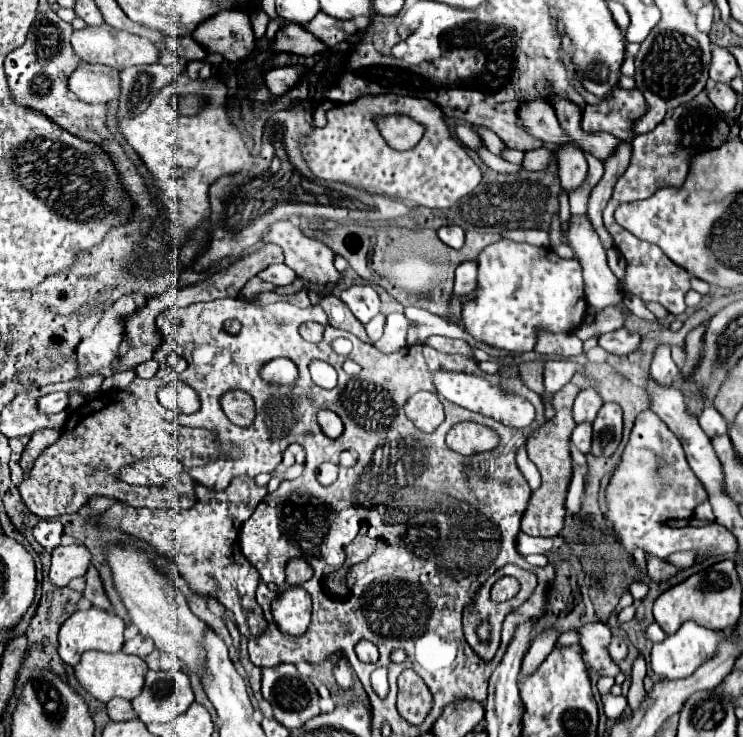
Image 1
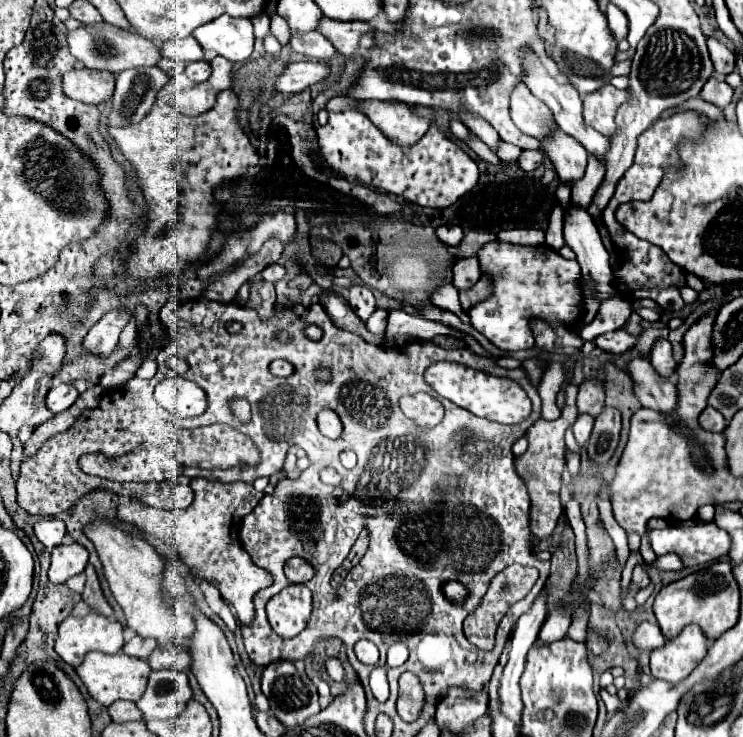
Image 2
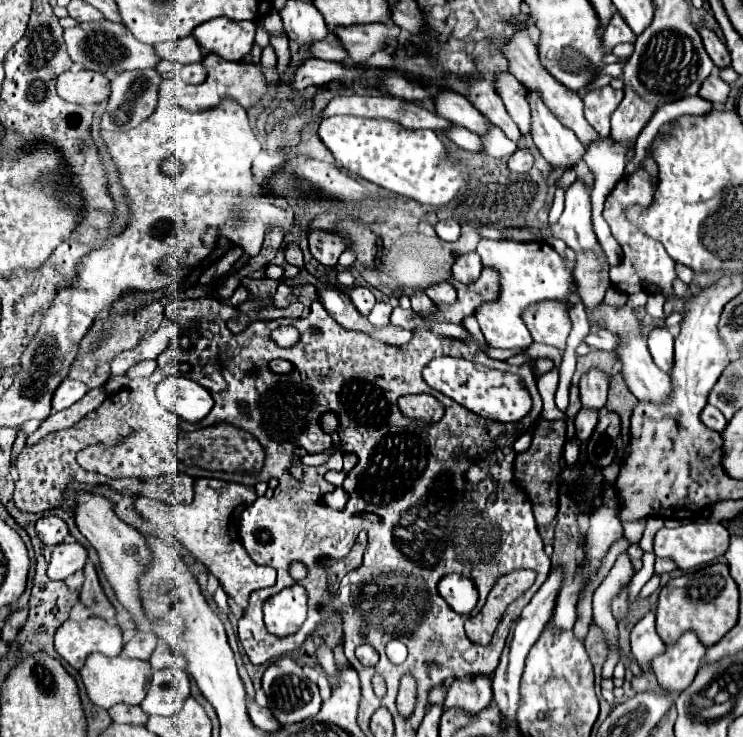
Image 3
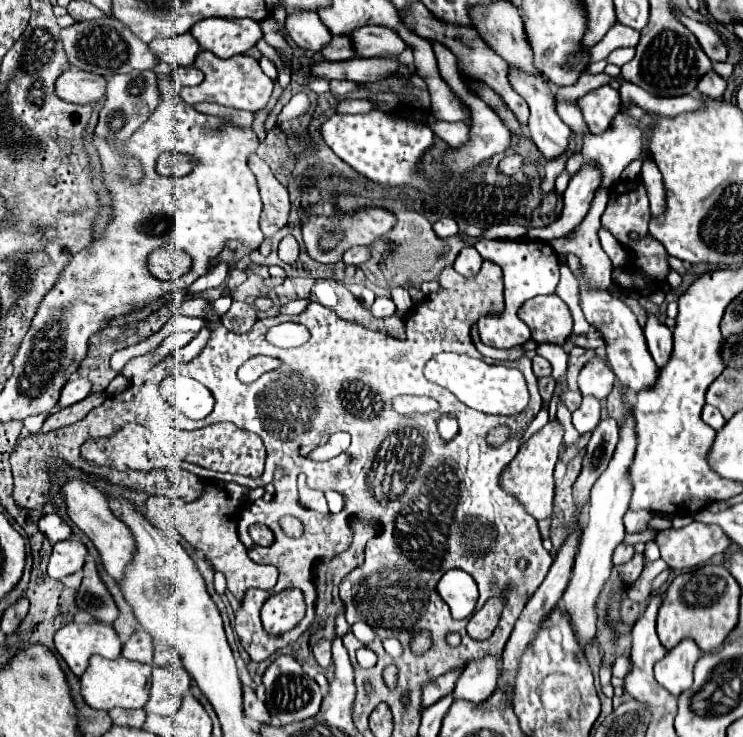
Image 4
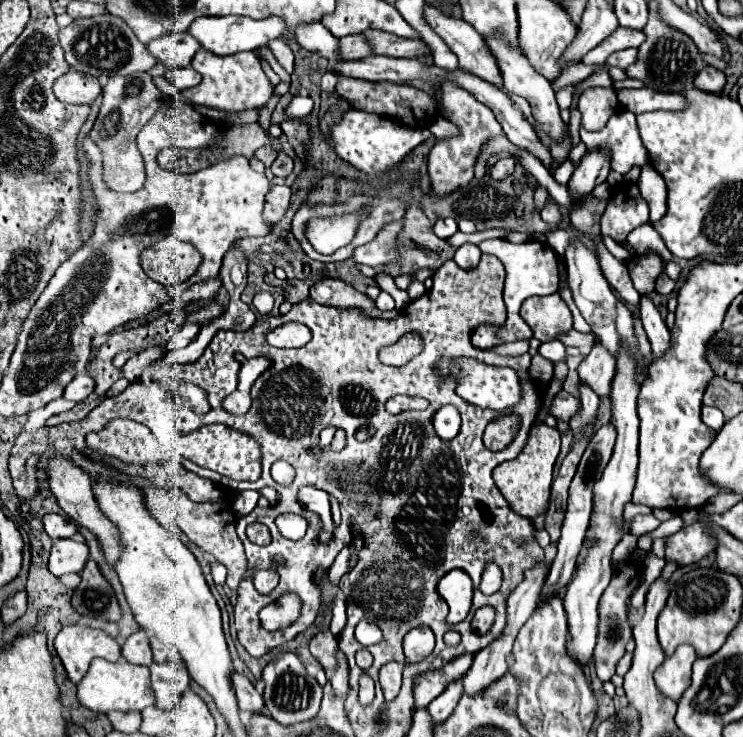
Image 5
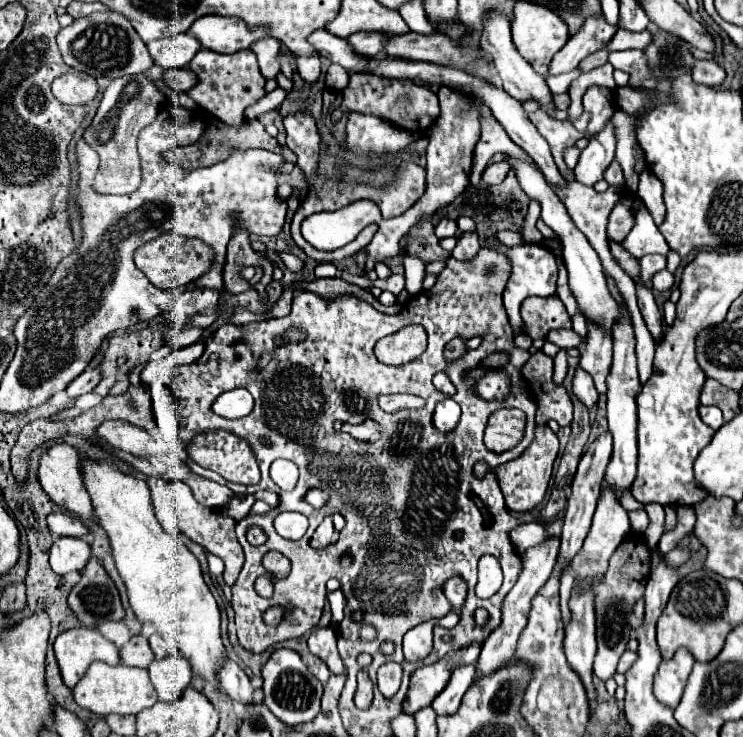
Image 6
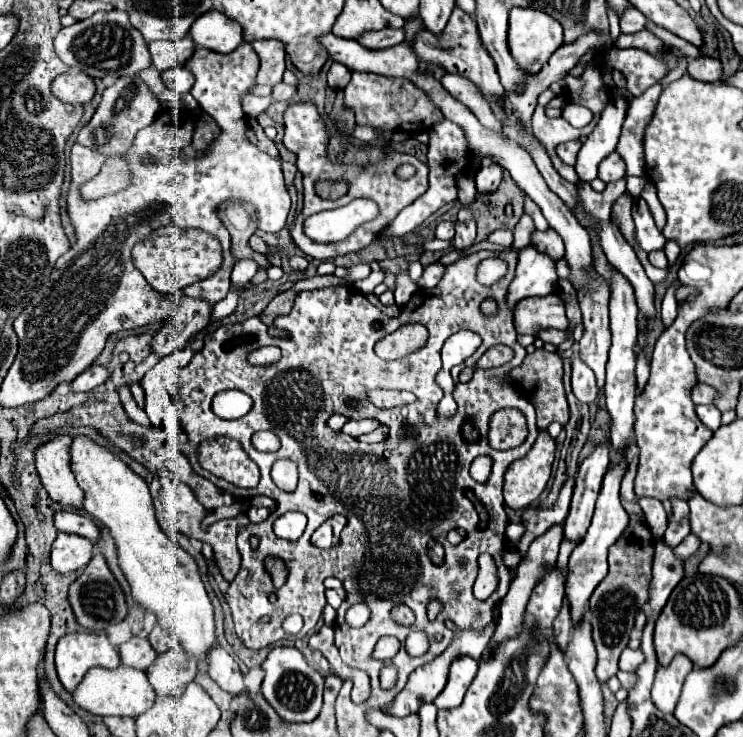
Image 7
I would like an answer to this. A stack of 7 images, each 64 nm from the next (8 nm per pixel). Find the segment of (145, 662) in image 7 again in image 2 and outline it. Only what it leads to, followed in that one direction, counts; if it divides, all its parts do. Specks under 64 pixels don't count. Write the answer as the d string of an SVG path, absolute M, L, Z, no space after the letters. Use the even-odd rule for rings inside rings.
M134 636L130 642L124 644L122 652L128 656L136 656L136 658L148 658L152 654L152 650L156 648L156 640L152 638L142 638L142 636Z

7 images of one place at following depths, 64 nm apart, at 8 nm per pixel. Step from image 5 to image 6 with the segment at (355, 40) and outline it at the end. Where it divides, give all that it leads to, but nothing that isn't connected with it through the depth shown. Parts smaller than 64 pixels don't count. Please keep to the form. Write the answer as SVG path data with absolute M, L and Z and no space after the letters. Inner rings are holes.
M358 32L348 36L348 44L352 44L352 50L360 56L372 58L378 52L382 52L382 44L388 36L380 34L380 32Z

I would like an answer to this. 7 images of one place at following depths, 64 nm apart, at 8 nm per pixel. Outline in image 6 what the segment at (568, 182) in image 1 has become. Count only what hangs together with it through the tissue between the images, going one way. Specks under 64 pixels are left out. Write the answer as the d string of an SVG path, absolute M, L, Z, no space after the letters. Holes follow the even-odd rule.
M492 12L492 16L488 16L488 22L484 24L484 30L482 30L482 36L480 36L480 48L488 56L492 56L492 62L494 62L496 72L500 76L502 88L508 94L520 94L522 100L536 100L536 102L540 102L540 108L546 114L556 110L554 100L552 100L552 92L550 92L544 76L534 72L534 68L516 52L516 46L512 44L512 36L510 36L510 22L504 16L498 16L496 12Z

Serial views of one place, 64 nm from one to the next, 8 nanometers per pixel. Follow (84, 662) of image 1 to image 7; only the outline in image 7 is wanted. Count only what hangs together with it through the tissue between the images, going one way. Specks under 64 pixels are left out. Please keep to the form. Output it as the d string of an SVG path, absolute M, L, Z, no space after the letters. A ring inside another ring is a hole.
M120 664L114 670L90 668L86 672L84 680L72 692L72 698L80 708L84 708L96 716L132 716L132 718L136 718L138 714L146 712L154 704L156 692L148 684L146 672Z

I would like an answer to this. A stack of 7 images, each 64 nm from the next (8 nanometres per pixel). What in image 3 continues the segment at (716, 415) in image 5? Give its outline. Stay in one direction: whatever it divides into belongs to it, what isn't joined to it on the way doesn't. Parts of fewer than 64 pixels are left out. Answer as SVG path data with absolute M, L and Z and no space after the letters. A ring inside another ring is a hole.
M710 404L702 410L702 422L704 422L708 428L716 430L716 432L722 432L722 430L726 428L726 418L724 418L724 414L722 414L718 408L710 406Z

